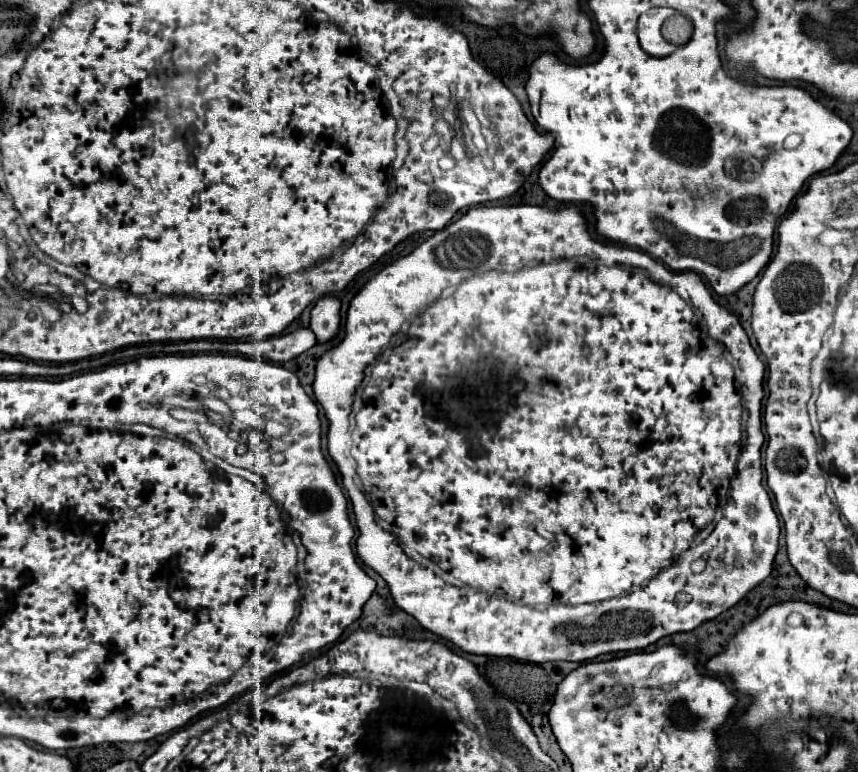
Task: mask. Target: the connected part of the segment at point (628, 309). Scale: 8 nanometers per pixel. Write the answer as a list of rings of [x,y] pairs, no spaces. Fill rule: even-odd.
[[[520,204],[520,205],[514,205],[514,206],[504,206],[504,205],[498,205],[498,206],[493,206],[493,205],[480,205],[480,206],[479,206],[479,207],[478,207],[478,206],[475,206],[475,207],[472,207],[472,208],[471,208],[471,210],[469,210],[469,212],[467,212],[467,214],[463,214],[463,216],[461,216],[461,218],[459,218],[459,220],[457,220],[457,222],[453,222],[453,224],[449,224],[449,226],[445,226],[445,230],[443,230],[443,232],[439,232],[439,234],[435,234],[435,236],[431,236],[431,238],[429,238],[429,240],[427,240],[427,242],[423,242],[423,244],[421,244],[421,246],[417,246],[417,248],[415,248],[415,250],[413,250],[413,252],[411,252],[411,254],[407,254],[407,256],[403,256],[403,258],[399,258],[399,260],[397,260],[397,262],[393,262],[393,264],[391,264],[391,266],[387,266],[387,268],[383,268],[383,270],[381,270],[381,272],[379,272],[379,274],[377,274],[377,276],[373,276],[373,278],[371,278],[371,280],[369,280],[369,282],[367,282],[367,284],[365,284],[365,286],[363,286],[363,288],[361,288],[361,290],[359,290],[359,294],[357,294],[357,296],[355,296],[355,298],[353,298],[353,300],[351,300],[351,306],[349,306],[349,312],[347,312],[347,324],[345,324],[345,338],[343,338],[343,340],[341,340],[341,342],[339,342],[339,344],[337,344],[337,346],[335,346],[335,348],[331,348],[331,350],[329,350],[329,352],[325,352],[325,354],[323,354],[323,356],[321,356],[321,358],[319,358],[319,362],[317,362],[317,368],[315,368],[315,382],[313,382],[313,390],[315,390],[315,398],[317,398],[317,402],[319,402],[319,404],[320,404],[320,407],[322,407],[322,409],[323,409],[323,410],[324,410],[324,413],[325,413],[325,416],[326,416],[326,418],[327,418],[327,420],[328,420],[328,423],[329,423],[329,427],[328,427],[328,432],[327,432],[327,440],[328,440],[328,444],[327,444],[327,446],[328,446],[328,452],[329,452],[329,454],[331,454],[331,458],[333,458],[333,460],[335,460],[335,464],[337,464],[337,466],[339,466],[339,470],[341,470],[341,474],[343,474],[343,486],[345,486],[345,490],[347,490],[347,494],[349,494],[349,500],[351,500],[351,504],[353,504],[353,512],[355,512],[355,520],[357,520],[357,528],[359,528],[359,538],[357,538],[357,554],[359,554],[359,556],[361,556],[361,560],[363,560],[363,564],[367,564],[367,566],[369,566],[369,568],[373,568],[373,570],[375,570],[375,572],[377,572],[377,574],[379,574],[379,576],[381,576],[381,578],[383,578],[383,580],[385,580],[385,582],[387,582],[387,586],[389,586],[389,590],[391,590],[391,596],[393,596],[393,600],[395,600],[395,604],[397,604],[397,606],[399,606],[399,608],[401,608],[401,610],[405,610],[405,612],[407,612],[407,614],[411,614],[411,616],[413,616],[413,618],[415,618],[415,620],[417,620],[417,622],[419,622],[419,624],[421,624],[421,626],[423,626],[423,628],[427,628],[427,630],[431,630],[431,632],[433,632],[433,634],[437,634],[437,636],[441,636],[441,638],[445,638],[445,640],[449,640],[449,642],[451,642],[451,644],[455,644],[455,646],[457,646],[457,648],[459,648],[459,650],[463,650],[463,652],[469,652],[469,654],[487,654],[487,656],[501,656],[501,658],[515,658],[515,660],[525,660],[525,662],[533,662],[533,664],[545,664],[545,662],[559,662],[559,660],[565,660],[565,662],[587,662],[587,660],[593,660],[593,658],[597,658],[597,656],[601,656],[601,654],[611,654],[611,652],[635,652],[635,650],[643,650],[643,648],[647,648],[647,646],[649,646],[649,644],[653,644],[653,642],[657,642],[657,640],[659,640],[659,638],[663,638],[663,636],[671,636],[671,634],[677,634],[677,632],[689,632],[689,630],[695,630],[695,628],[697,628],[697,626],[701,626],[701,624],[703,624],[703,622],[707,622],[707,620],[713,620],[713,618],[715,618],[715,616],[719,616],[719,614],[721,614],[721,612],[725,612],[725,610],[729,610],[729,608],[731,608],[731,606],[735,606],[735,604],[737,604],[737,602],[739,602],[739,600],[741,600],[741,598],[743,598],[743,596],[745,596],[745,594],[747,594],[747,592],[749,592],[749,590],[751,590],[751,588],[755,588],[755,586],[757,586],[757,584],[759,584],[759,582],[763,582],[763,580],[765,580],[765,578],[767,578],[767,576],[769,576],[769,574],[771,574],[771,568],[773,568],[773,558],[775,558],[775,554],[777,554],[777,540],[779,540],[779,518],[777,518],[777,514],[775,514],[775,510],[773,510],[773,504],[771,504],[771,498],[769,498],[769,494],[767,494],[767,490],[765,490],[765,488],[763,488],[763,472],[761,472],[761,446],[763,446],[763,444],[764,444],[764,441],[765,441],[765,437],[764,437],[764,434],[763,434],[763,432],[762,432],[762,430],[761,430],[761,400],[763,400],[763,374],[765,374],[765,371],[766,371],[766,366],[765,366],[765,364],[764,364],[764,363],[763,363],[763,362],[762,362],[762,361],[761,361],[761,360],[759,360],[759,358],[757,358],[757,354],[755,354],[755,350],[753,350],[753,348],[751,348],[751,344],[749,344],[749,338],[747,338],[747,334],[745,334],[745,330],[743,330],[743,328],[741,328],[741,324],[739,324],[739,320],[737,320],[737,316],[735,316],[735,314],[731,314],[731,312],[727,312],[727,310],[725,310],[725,308],[721,308],[721,306],[719,306],[719,304],[717,304],[717,302],[713,302],[713,298],[711,298],[711,294],[709,294],[709,290],[707,290],[707,286],[705,286],[705,284],[703,284],[703,280],[701,280],[701,278],[699,278],[699,276],[697,276],[697,274],[695,274],[695,272],[681,272],[681,274],[679,274],[679,272],[671,272],[671,270],[667,270],[667,268],[665,268],[665,266],[664,266],[664,265],[663,265],[663,264],[662,264],[662,263],[660,263],[660,262],[658,262],[658,261],[656,261],[656,260],[654,260],[654,258],[652,258],[652,257],[651,257],[651,256],[650,256],[650,255],[649,255],[649,254],[647,254],[647,253],[645,253],[645,252],[639,252],[639,250],[633,250],[633,248],[625,248],[625,246],[623,246],[623,248],[621,248],[621,246],[611,246],[611,244],[603,244],[603,242],[599,242],[599,240],[593,240],[593,238],[591,238],[591,236],[589,236],[589,232],[587,232],[587,226],[585,226],[585,220],[583,220],[583,216],[581,216],[581,212],[579,212],[579,210],[577,210],[577,208],[563,208],[563,210],[547,210],[547,208],[541,208],[541,206],[537,206],[537,205],[528,205],[528,204]],[[582,258],[589,258],[589,260],[601,260],[601,262],[603,262],[603,264],[605,264],[605,266],[603,266],[603,264],[601,264],[601,262],[583,262],[583,266],[579,266],[579,262],[575,262],[575,259],[577,259],[577,260],[579,260],[579,261],[580,261],[580,260],[581,260],[581,262],[582,262],[582,260],[583,260],[583,259],[582,259]],[[675,290],[683,290],[683,292],[687,292],[687,296],[689,296],[689,302],[683,302],[683,298],[679,298],[679,294],[675,294]],[[441,292],[443,292],[443,293],[453,293],[453,294],[451,294],[451,296],[447,296],[447,298],[441,298],[441,296],[439,296],[439,294],[441,294]],[[403,322],[409,322],[409,324],[411,324],[411,328],[409,328],[409,332],[407,332],[407,334],[401,334],[401,332],[399,332],[399,330],[401,330],[401,326],[403,326]],[[391,336],[395,336],[395,338],[397,338],[397,340],[395,340],[395,344],[393,344],[393,346],[389,346],[389,345],[390,345],[390,343],[391,343],[391,340],[392,340],[392,339],[390,339],[390,342],[389,342],[389,338],[391,338]],[[370,376],[371,376],[371,380],[369,380],[369,384],[367,384],[367,386],[365,386],[365,390],[363,390],[363,400],[365,400],[365,406],[363,406],[363,408],[361,408],[361,410],[359,410],[359,414],[357,414],[357,418],[355,418],[355,430],[353,430],[353,434],[355,434],[355,448],[353,448],[353,452],[351,452],[351,448],[352,448],[352,431],[351,431],[351,430],[350,430],[350,427],[351,427],[351,426],[350,426],[350,425],[349,425],[349,424],[351,424],[351,422],[349,422],[349,414],[351,414],[351,410],[353,410],[353,402],[354,402],[354,398],[355,398],[355,392],[357,392],[357,388],[359,388],[359,386],[360,386],[360,385],[361,385],[361,382],[363,382],[363,380],[364,380],[364,378],[366,378],[366,377],[368,377],[368,378],[369,378],[369,377],[370,377]],[[743,400],[745,400],[745,408],[747,408],[747,412],[749,412],[749,420],[747,420],[747,440],[745,440],[745,446],[743,446],[743,454],[741,454],[741,456],[739,456],[739,452],[741,452],[741,412],[743,412],[743,410],[744,410],[744,406],[743,406]],[[353,472],[357,472],[357,476],[359,476],[359,478],[361,478],[361,482],[363,482],[363,486],[365,486],[365,492],[367,492],[367,496],[369,496],[369,498],[371,498],[371,500],[373,500],[373,510],[375,510],[375,516],[379,516],[379,518],[383,518],[383,520],[385,520],[385,522],[387,522],[387,524],[389,524],[389,526],[391,526],[391,532],[393,532],[393,534],[391,534],[391,532],[389,532],[389,530],[385,530],[385,528],[381,528],[381,526],[379,526],[379,524],[377,524],[377,522],[371,522],[371,518],[375,518],[375,516],[371,516],[371,504],[369,504],[369,502],[367,502],[367,498],[365,498],[365,492],[361,492],[361,490],[359,490],[359,488],[357,488],[357,486],[355,486],[355,482],[353,482]],[[727,490],[729,490],[729,495],[730,495],[730,496],[729,496],[729,501],[728,501],[728,502],[725,502],[725,504],[723,504],[723,505],[722,505],[722,506],[721,506],[721,512],[722,512],[722,518],[721,518],[721,520],[719,520],[719,522],[718,522],[718,524],[717,524],[717,525],[716,525],[716,527],[715,527],[715,528],[714,528],[714,525],[708,525],[708,526],[707,526],[707,524],[711,524],[711,522],[713,522],[713,518],[715,518],[715,502],[717,502],[717,506],[719,506],[719,498],[723,498],[723,496],[727,496]],[[705,526],[707,526],[707,527],[706,527],[706,529],[705,529],[705,530],[704,530],[704,531],[703,531],[703,542],[701,542],[701,544],[699,544],[699,546],[693,546],[693,548],[689,548],[689,544],[691,544],[691,540],[693,540],[693,538],[695,538],[695,536],[697,536],[697,532],[701,532],[701,530],[703,530],[703,528],[705,528]],[[697,560],[701,560],[701,562],[705,562],[705,564],[703,564],[703,566],[701,566],[701,568],[699,568],[699,570],[697,570],[697,568],[693,568],[693,564],[695,564],[695,562],[697,562]],[[567,624],[573,624],[573,626],[575,626],[575,628],[573,628],[573,630],[571,630],[571,632],[567,632]]]

